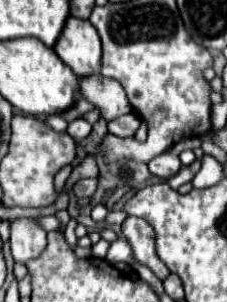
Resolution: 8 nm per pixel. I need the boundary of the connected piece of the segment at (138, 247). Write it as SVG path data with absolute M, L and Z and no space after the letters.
M127 217L123 221L123 235L131 245L133 259L145 267L149 267L161 281L169 277L169 269L155 253L155 231L145 219Z

